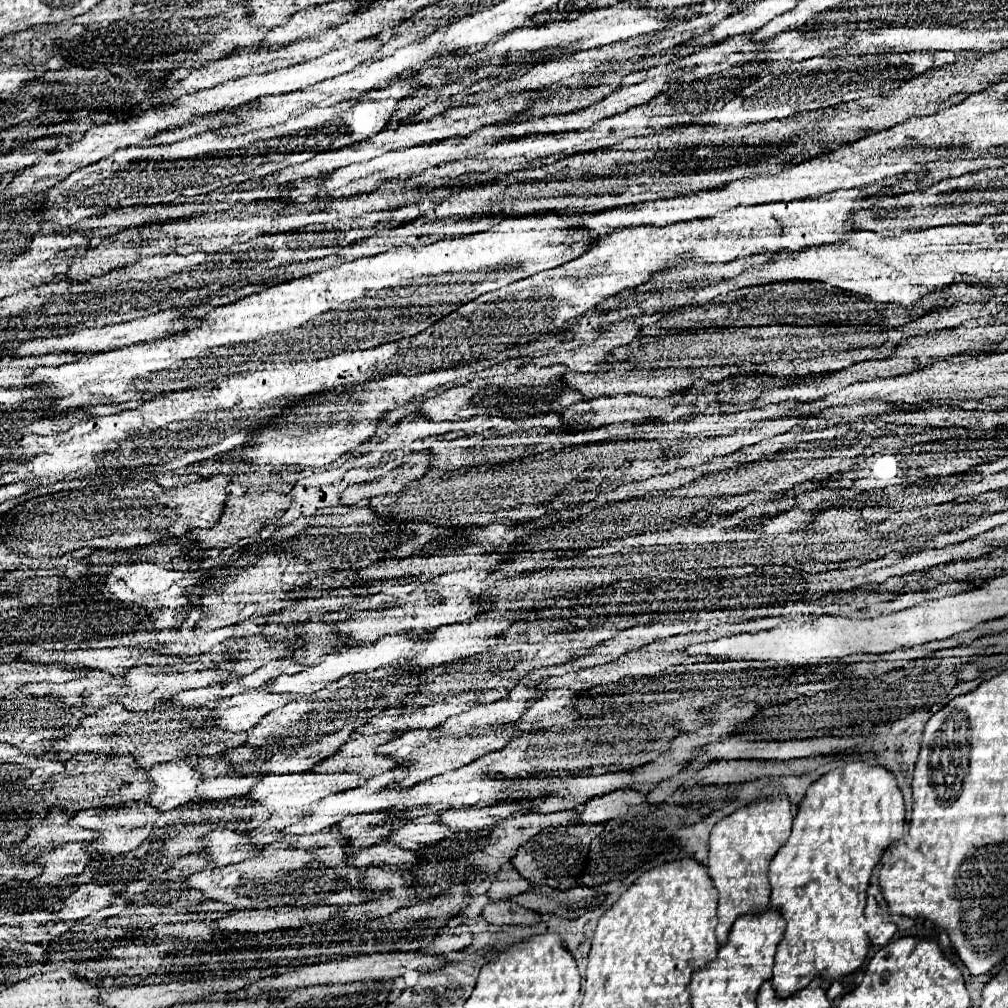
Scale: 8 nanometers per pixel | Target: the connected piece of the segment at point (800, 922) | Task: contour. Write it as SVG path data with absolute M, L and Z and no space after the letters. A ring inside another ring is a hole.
M863 760L847 762L845 768L831 770L815 780L805 798L799 804L793 820L789 840L781 846L769 866L771 882L771 906L781 908L787 922L781 944L777 946L773 966L773 988L785 998L803 988L803 980L821 976L835 980L861 968L869 952L869 934L861 922L865 922L865 898L871 872L881 860L883 850L903 836L905 828L905 802L897 778L885 766L871 766Z

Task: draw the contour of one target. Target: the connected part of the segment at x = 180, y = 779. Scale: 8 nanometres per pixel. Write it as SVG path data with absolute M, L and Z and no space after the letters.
M165 762L155 764L147 770L147 778L153 782L153 790L149 792L149 804L159 812L173 810L179 804L195 800L195 786L203 780L203 776L195 770L197 762Z

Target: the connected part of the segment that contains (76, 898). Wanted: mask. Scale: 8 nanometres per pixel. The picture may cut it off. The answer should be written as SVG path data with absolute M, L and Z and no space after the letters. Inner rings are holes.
M83 884L73 890L71 896L63 900L61 910L57 912L59 920L79 920L93 916L97 910L113 904L115 892L109 890L109 886L97 886L97 884Z

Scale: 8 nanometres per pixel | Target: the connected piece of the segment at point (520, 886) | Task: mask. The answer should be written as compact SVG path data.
M515 868L513 870L501 870L497 874L497 878L491 882L487 896L491 900L501 900L501 898L509 898L513 894L521 894L527 888L529 888L529 882L525 878L521 878Z

